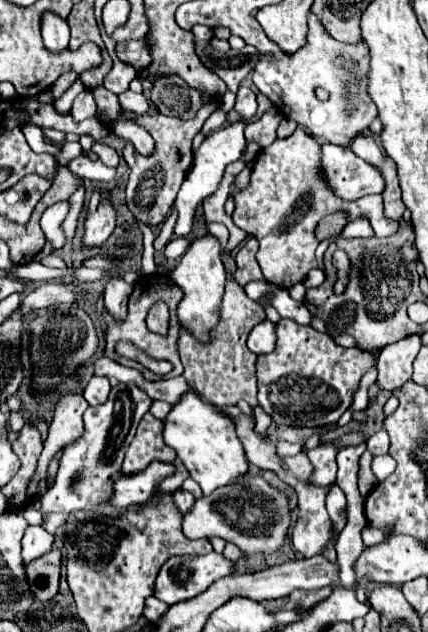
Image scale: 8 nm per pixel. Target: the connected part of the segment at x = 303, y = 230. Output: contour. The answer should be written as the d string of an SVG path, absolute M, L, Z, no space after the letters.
M302 128L288 138L276 138L268 148L262 148L256 156L250 184L244 190L238 190L236 184L230 186L234 194L236 210L232 220L238 228L250 232L260 242L260 250L256 260L262 268L266 282L292 288L298 282L304 282L306 274L318 266L316 262L316 226L318 222L336 212L344 212L346 220L362 216L368 218L378 238L392 236L400 226L396 220L388 220L383 213L383 199L380 194L368 195L356 201L336 200L328 188L324 188L324 180L316 176L320 170L320 150L318 142Z

